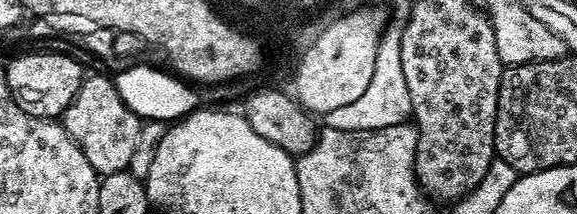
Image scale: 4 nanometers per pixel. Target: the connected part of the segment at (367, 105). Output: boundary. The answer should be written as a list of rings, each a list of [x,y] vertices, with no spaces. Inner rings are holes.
[[[403,22],[386,23],[379,39],[377,62],[373,64],[373,76],[369,80],[369,88],[353,104],[344,104],[341,108],[333,108],[333,112],[325,115],[325,126],[329,130],[345,132],[361,132],[389,128],[393,124],[401,124],[412,117],[409,100],[409,84],[405,84],[405,72],[401,70],[401,36]]]

